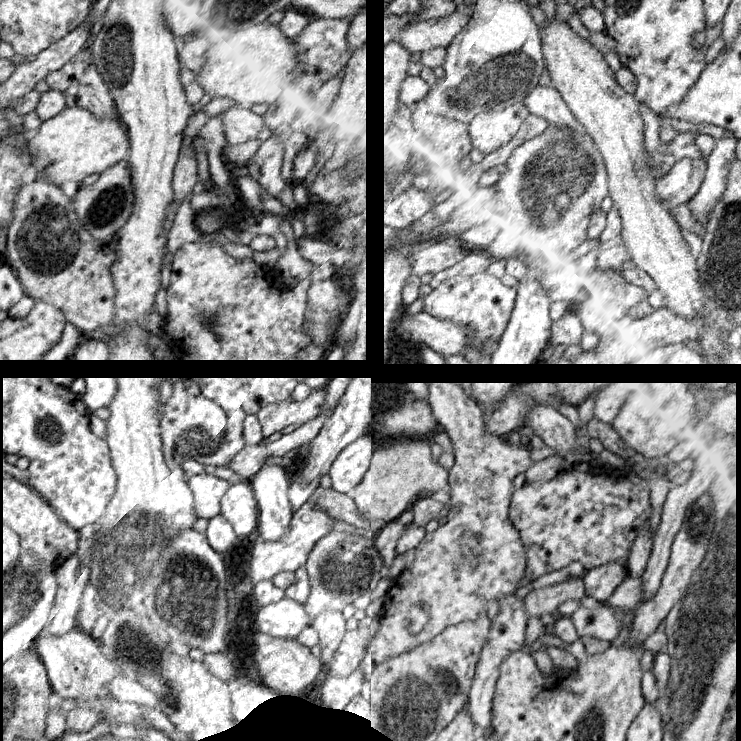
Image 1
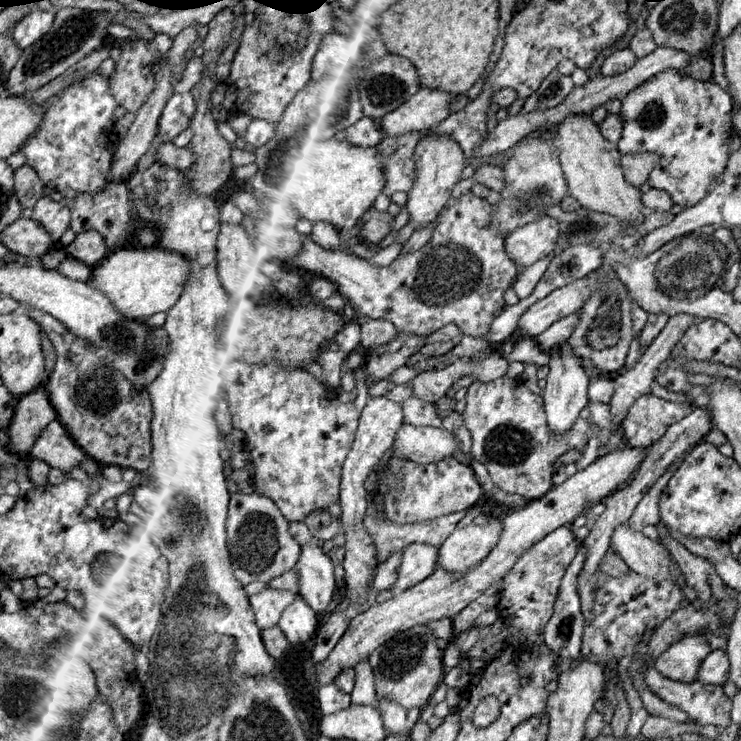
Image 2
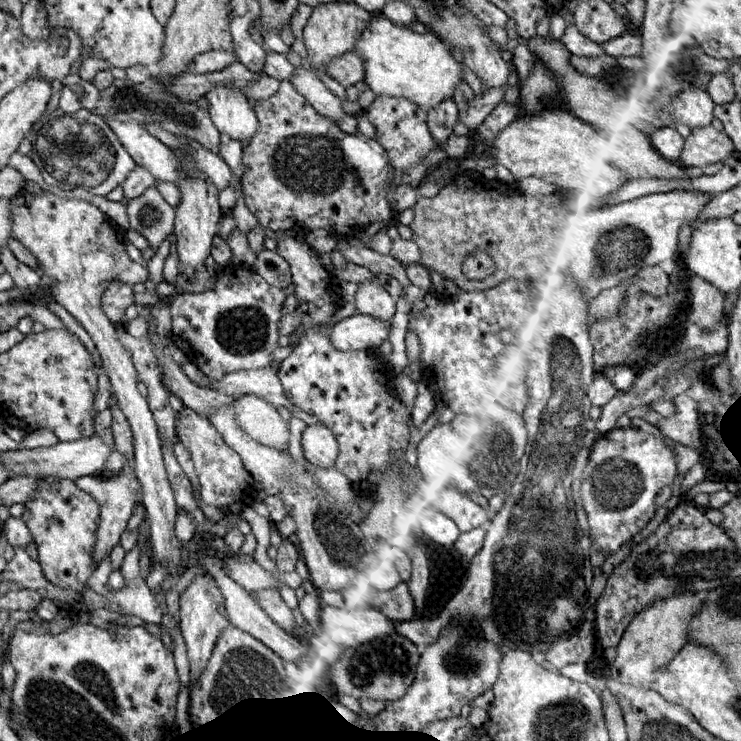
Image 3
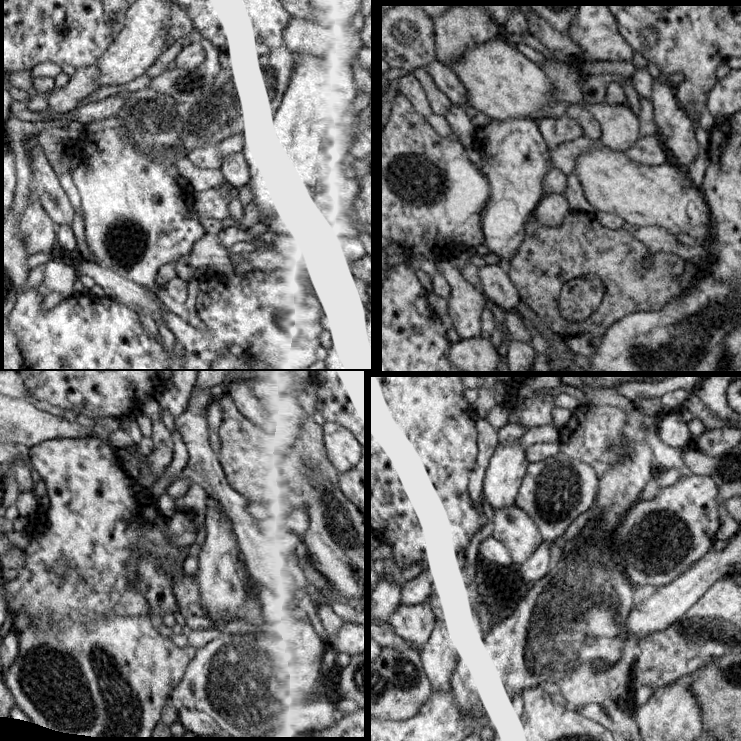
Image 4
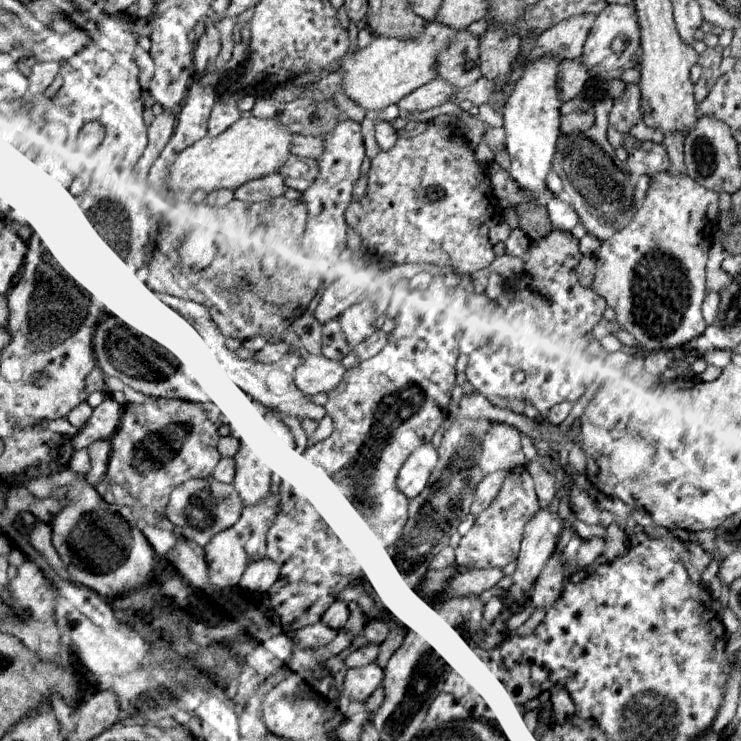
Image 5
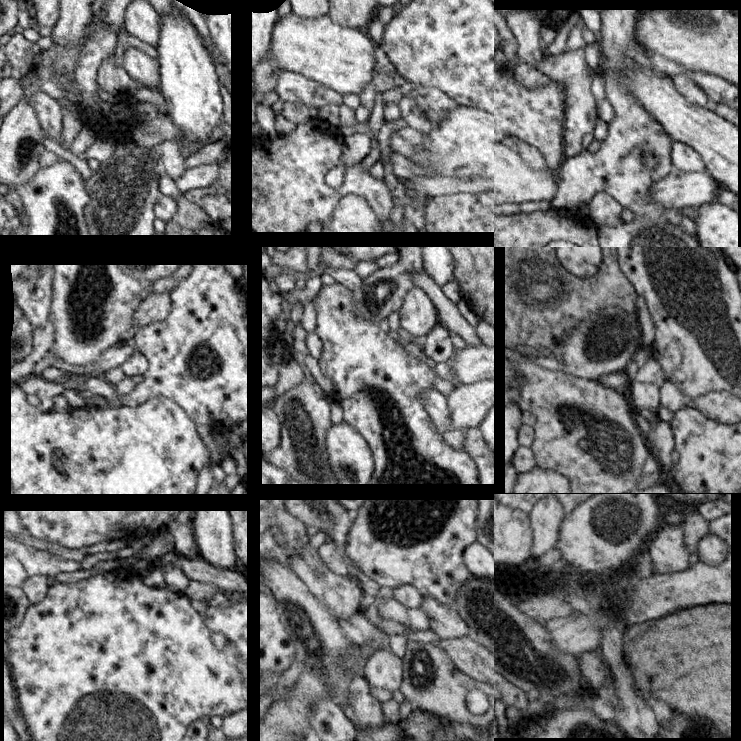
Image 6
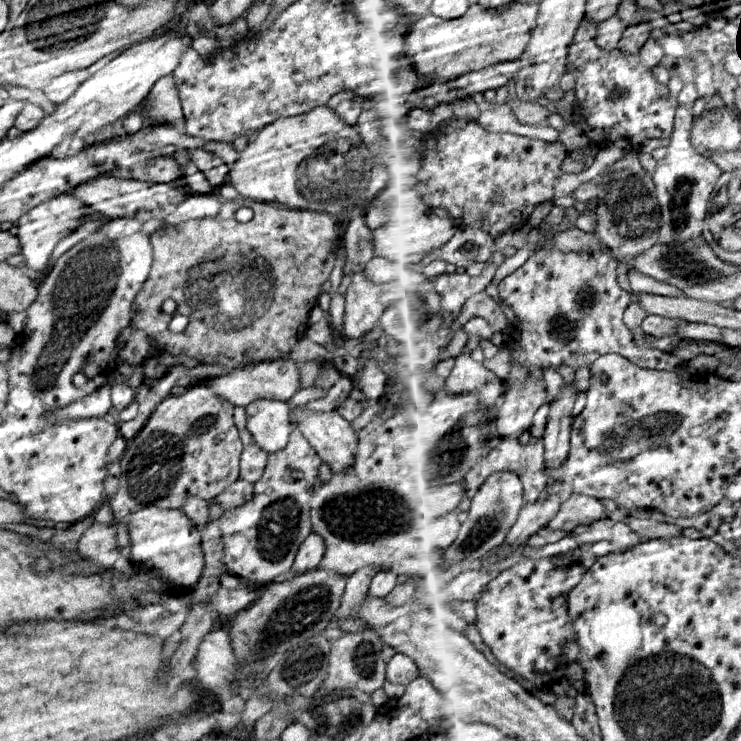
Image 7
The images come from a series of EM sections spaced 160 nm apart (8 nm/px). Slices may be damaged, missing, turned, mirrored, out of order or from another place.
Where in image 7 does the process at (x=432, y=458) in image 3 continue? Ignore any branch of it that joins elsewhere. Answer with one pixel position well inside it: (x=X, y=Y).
(x=268, y=422)

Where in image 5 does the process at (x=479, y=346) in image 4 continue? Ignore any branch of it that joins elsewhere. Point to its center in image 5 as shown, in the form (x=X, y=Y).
(x=316, y=373)

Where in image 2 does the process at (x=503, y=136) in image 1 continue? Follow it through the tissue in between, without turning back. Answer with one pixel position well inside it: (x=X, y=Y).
(x=530, y=243)

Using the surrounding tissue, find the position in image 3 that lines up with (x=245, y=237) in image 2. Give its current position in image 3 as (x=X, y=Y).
(x=514, y=123)

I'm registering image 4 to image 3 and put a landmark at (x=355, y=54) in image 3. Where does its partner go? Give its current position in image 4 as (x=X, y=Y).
(x=480, y=85)

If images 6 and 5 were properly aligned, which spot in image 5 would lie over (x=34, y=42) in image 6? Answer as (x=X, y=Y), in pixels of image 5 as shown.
(x=698, y=36)

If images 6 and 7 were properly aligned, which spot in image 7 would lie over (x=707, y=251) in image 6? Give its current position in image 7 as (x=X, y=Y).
(x=62, y=264)

